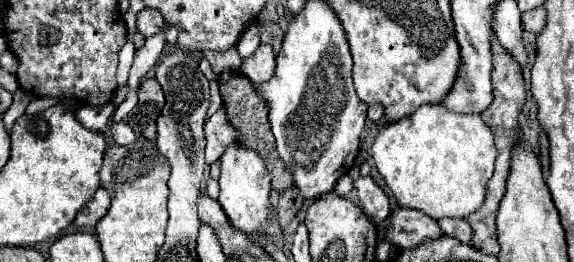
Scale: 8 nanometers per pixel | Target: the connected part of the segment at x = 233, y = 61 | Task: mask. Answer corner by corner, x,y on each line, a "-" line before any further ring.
232,48
232,50
228,50
228,52
206,50
203,53
203,57
210,60
212,70
214,70
214,74
216,74
216,76
220,76
224,70
234,70
234,72
238,72
238,70
240,70
240,66
242,66
240,56
236,54
236,50
234,50
234,48

